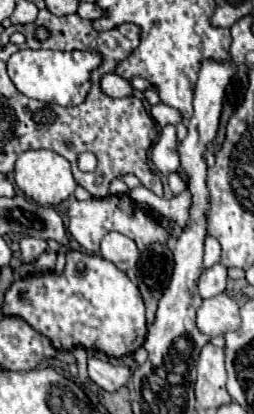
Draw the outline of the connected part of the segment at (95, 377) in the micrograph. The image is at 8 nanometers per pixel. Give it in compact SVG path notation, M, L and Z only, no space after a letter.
M89 358L89 378L107 392L117 392L129 382L131 370L127 366L113 366L109 362L101 362L97 358Z

